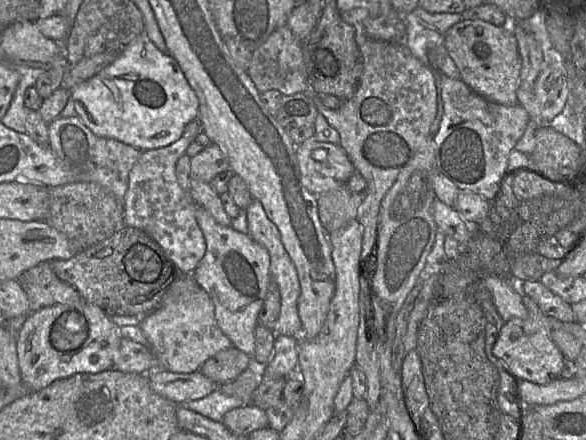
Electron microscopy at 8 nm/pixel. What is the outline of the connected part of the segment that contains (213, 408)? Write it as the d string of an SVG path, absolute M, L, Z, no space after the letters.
M216 389L203 398L184 403L184 406L189 410L199 413L215 422L221 422L228 411L243 405L243 402L239 398L227 395L219 389Z

